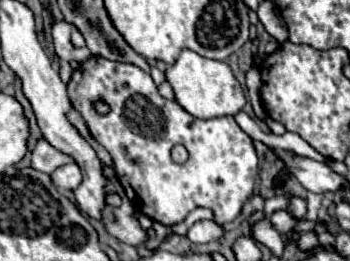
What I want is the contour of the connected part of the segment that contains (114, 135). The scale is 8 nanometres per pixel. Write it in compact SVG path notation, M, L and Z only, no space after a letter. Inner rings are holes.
M97 56L89 58L73 72L67 88L69 88L71 104L87 122L91 136L111 154L117 178L127 198L135 204L135 210L147 214L151 220L161 222L165 226L183 222L185 216L197 206L209 208L219 226L235 220L241 214L241 208L249 200L255 186L257 154L253 148L253 140L237 126L237 122L231 116L209 118L209 120L193 118L177 102L159 96L157 84L151 80L149 72L133 64L113 62ZM99 96L105 98L105 102L111 106L111 112L107 116L99 116L93 110L93 102ZM175 144L183 144L189 150L189 164L175 164L171 160L171 148Z

